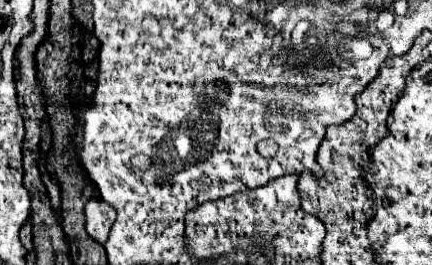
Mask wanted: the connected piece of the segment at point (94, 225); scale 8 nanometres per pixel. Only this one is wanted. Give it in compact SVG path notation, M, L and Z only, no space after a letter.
M91 198L85 206L85 216L87 216L87 234L95 242L105 244L109 230L115 222L115 210L111 208L111 204L105 204L103 200Z

